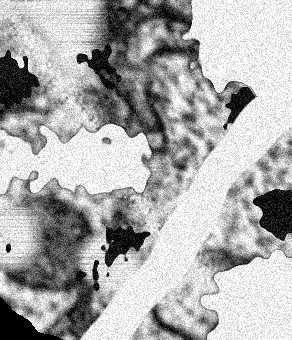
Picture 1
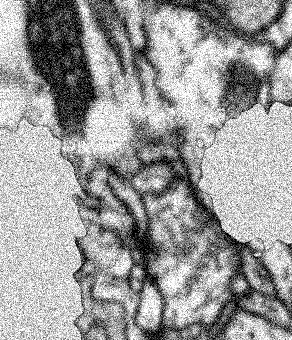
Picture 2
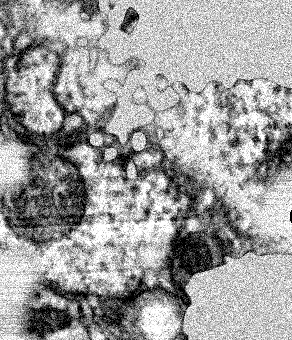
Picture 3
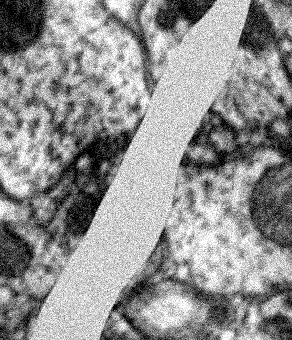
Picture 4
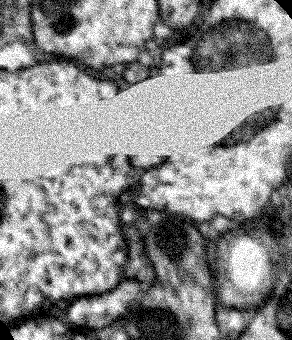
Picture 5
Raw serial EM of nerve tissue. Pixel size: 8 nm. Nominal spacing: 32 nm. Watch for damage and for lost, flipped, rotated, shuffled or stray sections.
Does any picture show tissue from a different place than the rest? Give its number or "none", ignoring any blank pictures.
2

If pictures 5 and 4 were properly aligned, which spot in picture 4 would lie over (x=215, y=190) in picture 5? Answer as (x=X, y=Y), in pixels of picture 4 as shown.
(x=207, y=243)

